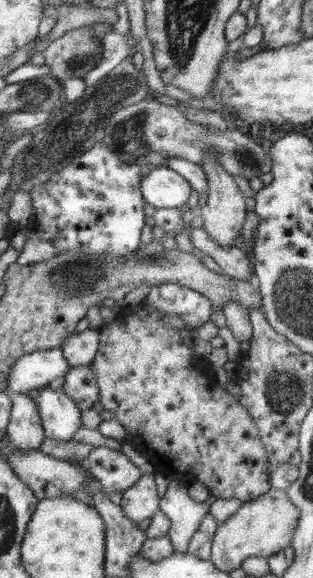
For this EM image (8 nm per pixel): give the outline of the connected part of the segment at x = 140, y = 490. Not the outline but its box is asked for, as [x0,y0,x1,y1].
[120,474,159,523]

